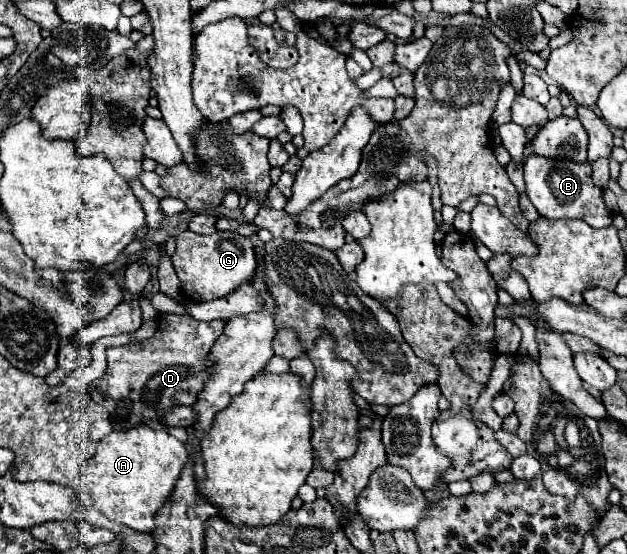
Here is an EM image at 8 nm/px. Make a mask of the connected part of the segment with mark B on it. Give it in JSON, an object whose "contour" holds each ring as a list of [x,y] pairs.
{"contour":[[[529,157],[525,159],[525,183],[529,201],[545,219],[583,219],[593,229],[611,225],[611,211],[603,201],[603,191],[591,181],[589,163],[547,161],[541,157]]]}

